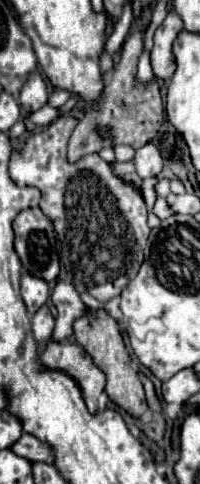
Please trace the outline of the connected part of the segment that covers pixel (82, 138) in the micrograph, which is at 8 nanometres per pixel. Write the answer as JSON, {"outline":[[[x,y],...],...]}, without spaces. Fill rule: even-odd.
{"outline":[[[134,30],[122,46],[120,60],[114,68],[110,82],[104,88],[100,102],[94,108],[86,110],[86,116],[74,128],[70,142],[68,142],[68,162],[76,162],[92,152],[100,152],[102,148],[116,146],[116,144],[128,144],[136,150],[136,148],[142,148],[144,144],[150,144],[154,136],[158,134],[164,122],[164,104],[162,104],[160,86],[156,80],[140,82],[136,78],[136,64],[138,64],[142,50],[144,50],[144,32]],[[96,126],[110,126],[112,138],[100,138],[96,132]]]}

